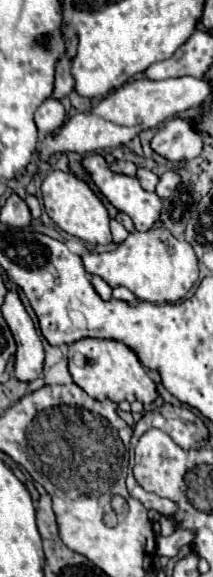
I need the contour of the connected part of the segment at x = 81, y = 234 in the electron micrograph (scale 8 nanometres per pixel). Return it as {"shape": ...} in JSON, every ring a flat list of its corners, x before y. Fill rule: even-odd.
{"shape":[[52,170,44,182,42,182,42,198,44,198,44,208,48,216,68,234,86,240,88,244,98,244,98,246,108,246,112,242,110,234,110,216,100,200,100,196,90,188,90,184,82,178,78,178,72,172,62,172,62,170]]}

